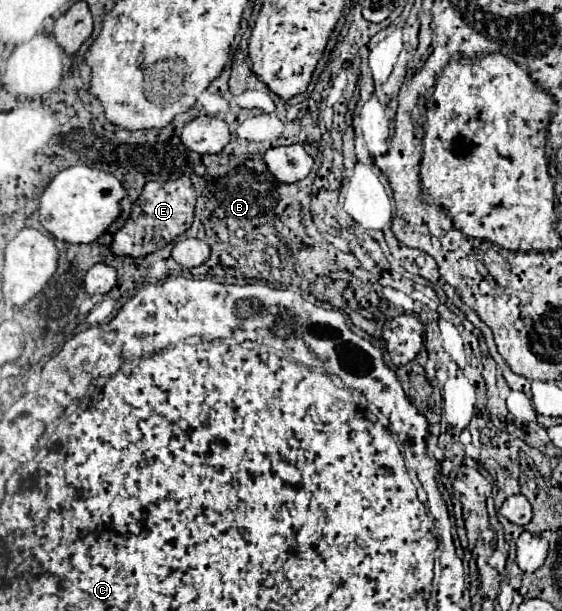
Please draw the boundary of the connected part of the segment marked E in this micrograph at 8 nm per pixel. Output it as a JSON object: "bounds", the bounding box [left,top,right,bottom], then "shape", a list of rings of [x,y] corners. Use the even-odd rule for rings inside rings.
{"bounds":[112,175,196,259],"shape":[[[182,175],[174,181],[164,181],[164,183],[154,183],[154,181],[146,183],[140,197],[132,205],[132,213],[128,221],[112,235],[112,253],[128,255],[136,259],[166,247],[178,235],[190,229],[192,217],[194,217],[194,205],[196,205],[196,191],[188,175]]]}

